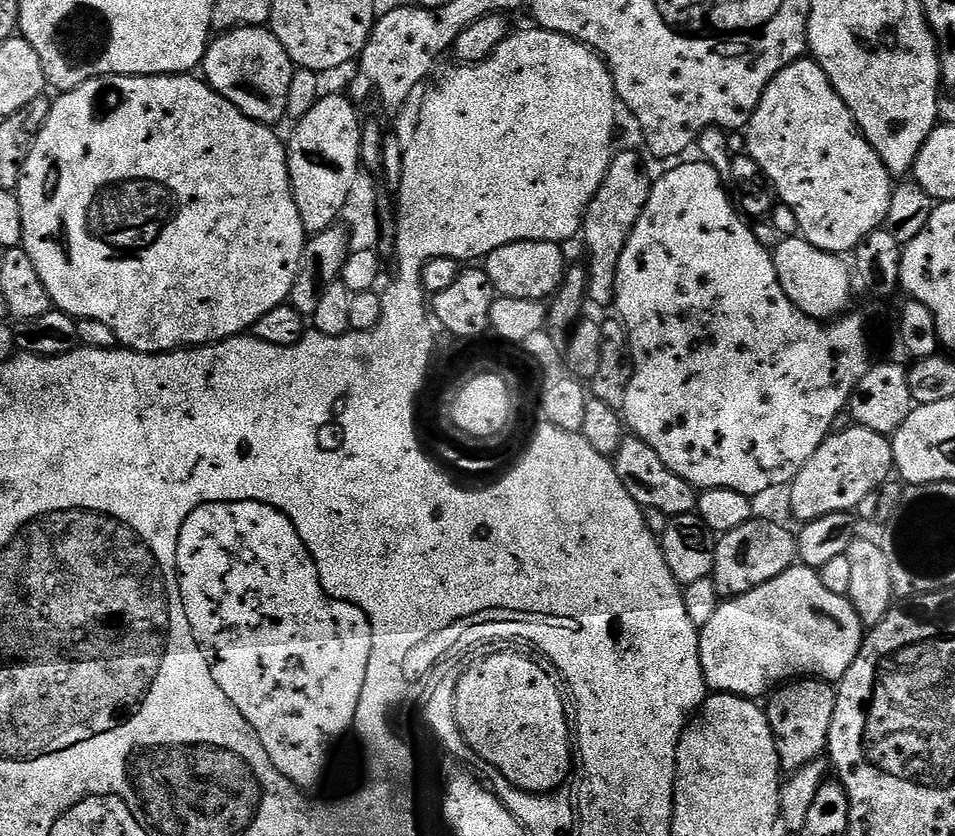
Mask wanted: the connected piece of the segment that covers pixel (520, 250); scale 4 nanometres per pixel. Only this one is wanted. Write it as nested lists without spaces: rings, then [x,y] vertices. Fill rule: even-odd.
[[[523,240],[498,246],[498,250],[494,250],[486,257],[482,267],[499,295],[544,302],[555,296],[565,278],[564,250],[559,244],[541,240]]]

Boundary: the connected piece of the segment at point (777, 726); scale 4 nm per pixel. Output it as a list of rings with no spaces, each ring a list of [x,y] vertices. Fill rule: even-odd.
[[[800,678],[795,682],[785,683],[767,697],[766,711],[770,730],[776,739],[780,767],[785,773],[793,774],[825,755],[830,734],[830,718],[834,718],[835,705],[835,687],[815,678]]]

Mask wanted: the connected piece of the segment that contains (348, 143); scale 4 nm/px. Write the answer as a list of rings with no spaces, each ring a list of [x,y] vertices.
[[[321,95],[314,110],[295,121],[293,128],[296,129],[293,130],[292,137],[287,137],[286,140],[292,197],[298,206],[304,231],[308,234],[325,232],[341,219],[350,188],[356,176],[362,172],[362,117],[351,108],[353,105],[349,97],[344,96]]]

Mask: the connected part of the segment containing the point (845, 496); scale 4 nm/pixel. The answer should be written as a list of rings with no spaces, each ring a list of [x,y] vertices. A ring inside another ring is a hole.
[[[851,427],[827,436],[787,489],[788,504],[800,522],[817,520],[835,512],[852,512],[864,497],[877,491],[889,479],[888,471],[891,473],[894,468],[891,439],[869,428]]]

